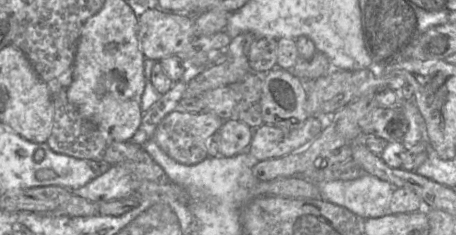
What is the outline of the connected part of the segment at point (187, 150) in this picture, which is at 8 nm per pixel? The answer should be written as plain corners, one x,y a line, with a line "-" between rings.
176,109
157,125
152,139
160,149
175,161
192,165
208,157
208,140
223,125
224,120
209,112
191,113

